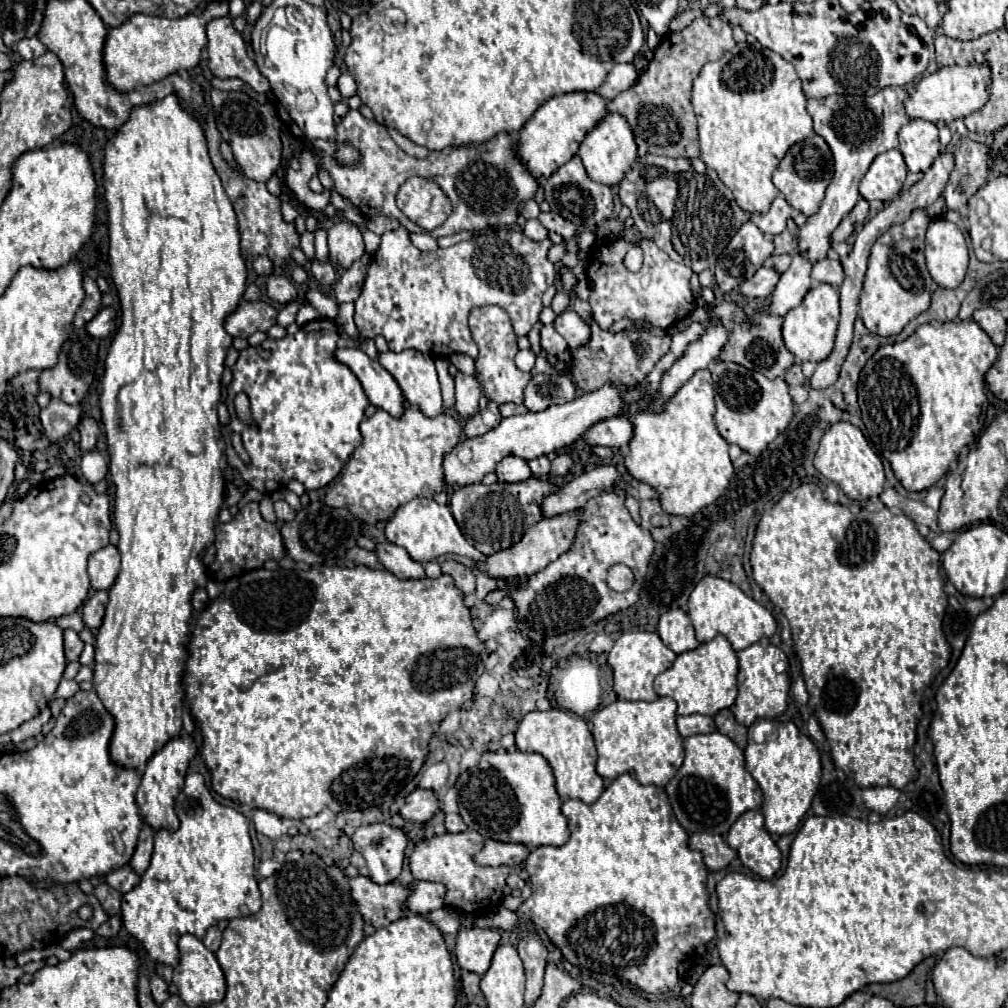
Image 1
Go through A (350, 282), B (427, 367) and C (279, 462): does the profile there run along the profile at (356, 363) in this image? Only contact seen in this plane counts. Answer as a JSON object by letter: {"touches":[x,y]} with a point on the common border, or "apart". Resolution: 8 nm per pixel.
{"A":"apart","B":{"touches":[394,379]},"C":{"touches":[352,370]}}

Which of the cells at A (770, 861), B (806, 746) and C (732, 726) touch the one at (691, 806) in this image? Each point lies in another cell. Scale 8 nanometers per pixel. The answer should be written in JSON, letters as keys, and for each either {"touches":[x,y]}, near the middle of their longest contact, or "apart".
{"A":{"touches":[738,817]},"B":{"touches":[753,778]},"C":{"touches":[730,738]}}

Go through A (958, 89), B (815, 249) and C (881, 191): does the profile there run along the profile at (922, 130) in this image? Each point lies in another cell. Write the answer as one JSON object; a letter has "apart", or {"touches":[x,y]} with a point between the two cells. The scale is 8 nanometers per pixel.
{"A":{"touches":[923,119]},"B":{"touches":[899,131]},"C":{"touches":[903,157]}}

